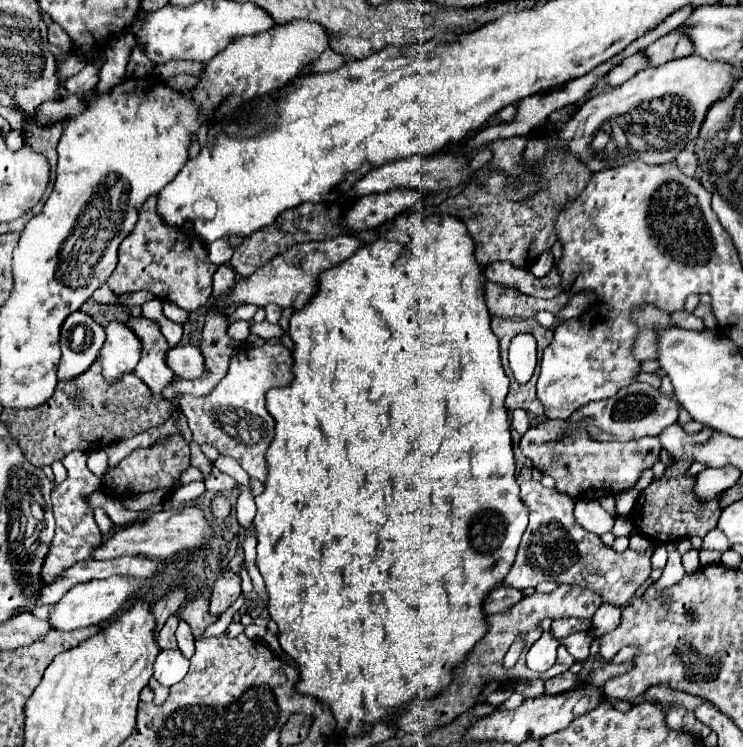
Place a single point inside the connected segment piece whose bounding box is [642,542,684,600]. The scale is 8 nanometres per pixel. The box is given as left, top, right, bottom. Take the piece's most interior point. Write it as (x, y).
(673, 572)

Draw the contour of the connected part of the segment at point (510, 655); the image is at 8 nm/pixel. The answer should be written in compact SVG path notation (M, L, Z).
M522 637L517 638L515 642L510 646L506 656L504 657L503 664L506 669L511 668L520 657L522 650L524 648L524 639Z

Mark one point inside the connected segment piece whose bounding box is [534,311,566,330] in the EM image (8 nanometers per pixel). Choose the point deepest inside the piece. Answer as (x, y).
(547, 319)

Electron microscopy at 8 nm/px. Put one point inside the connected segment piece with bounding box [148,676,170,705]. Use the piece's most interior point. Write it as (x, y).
(161, 693)

